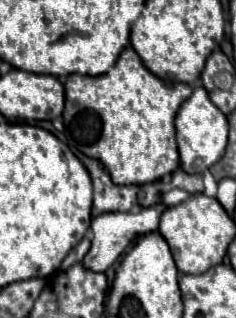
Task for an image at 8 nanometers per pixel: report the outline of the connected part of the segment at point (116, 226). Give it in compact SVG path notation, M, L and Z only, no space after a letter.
M157 204L157 206L151 206L151 208L145 208L137 214L101 214L97 216L93 222L91 222L91 230L93 230L93 240L91 240L91 248L89 252L85 254L83 258L83 268L91 270L91 272L105 272L121 254L123 250L129 246L129 242L135 238L135 236L141 236L141 234L149 234L149 232L155 232L157 226L159 226L159 216L161 212L165 210L163 204Z

